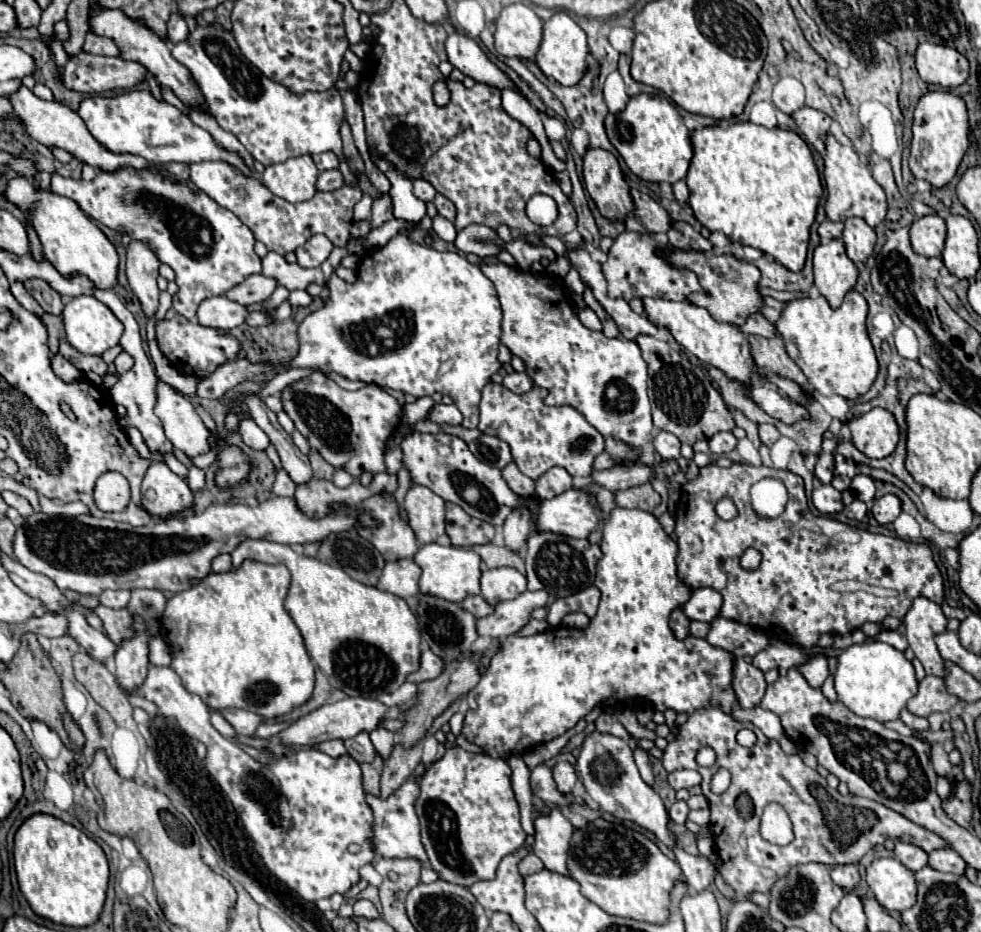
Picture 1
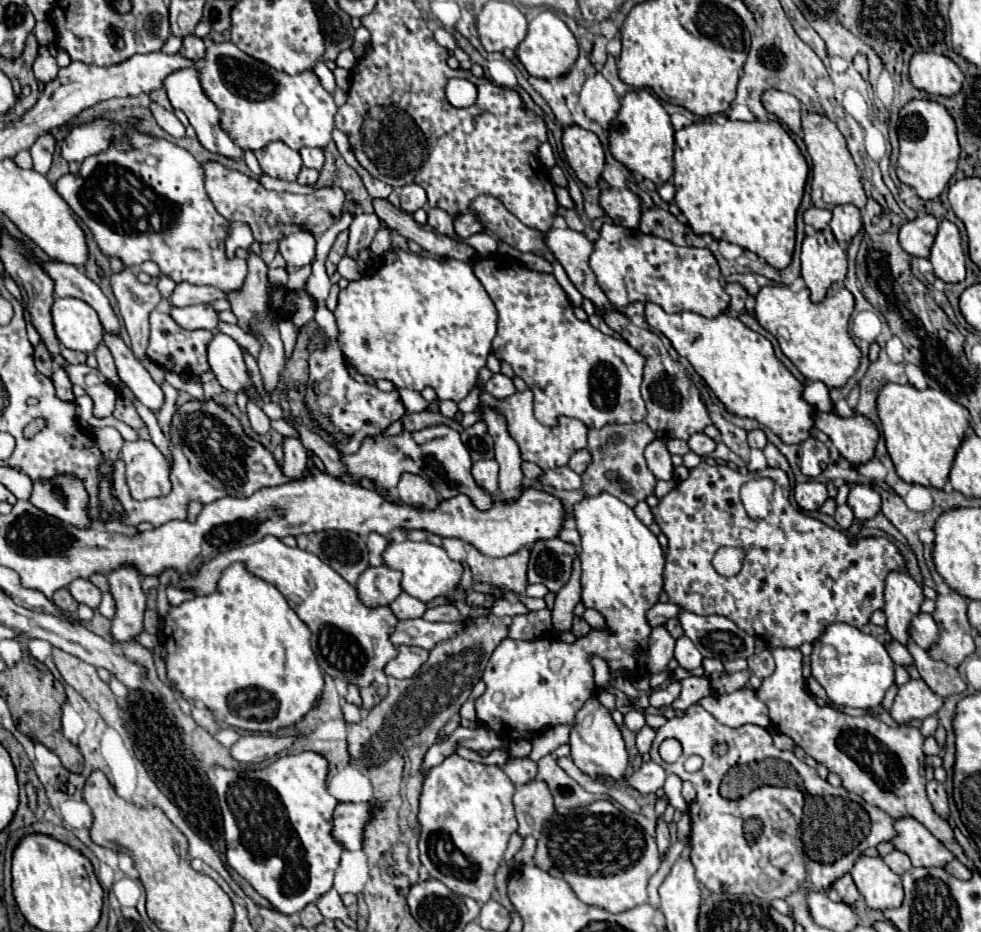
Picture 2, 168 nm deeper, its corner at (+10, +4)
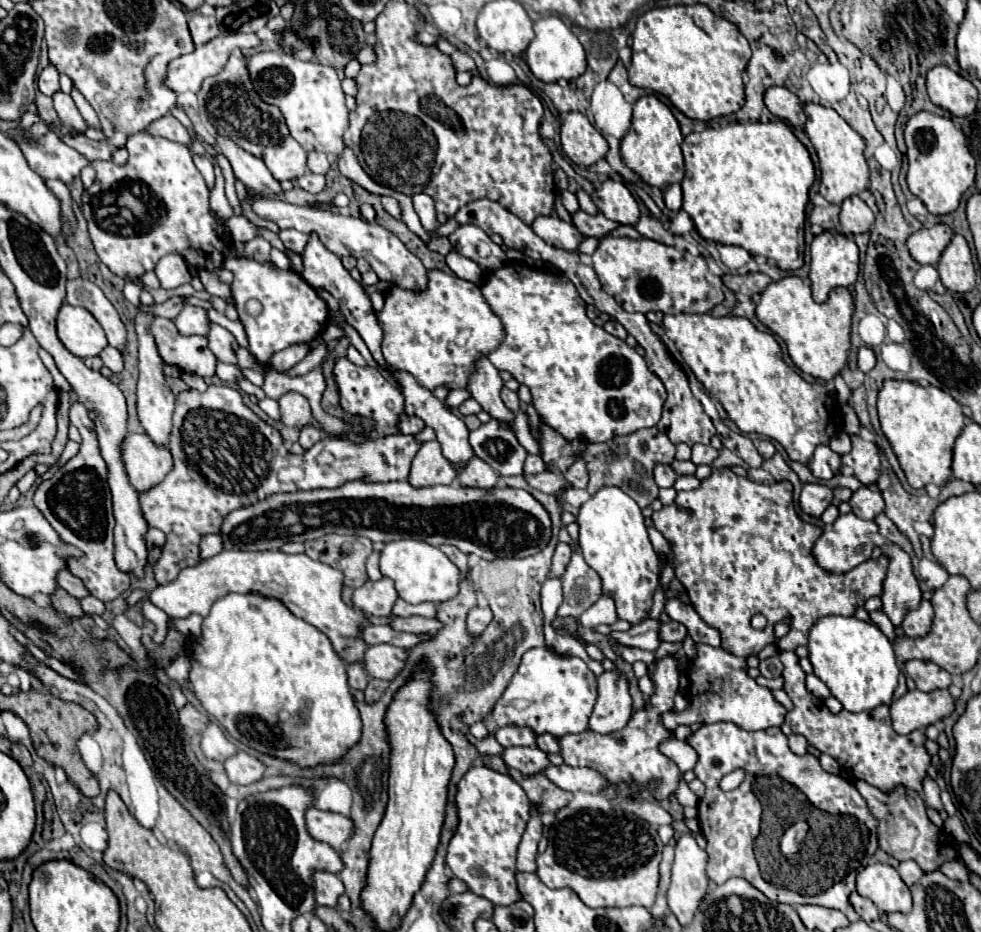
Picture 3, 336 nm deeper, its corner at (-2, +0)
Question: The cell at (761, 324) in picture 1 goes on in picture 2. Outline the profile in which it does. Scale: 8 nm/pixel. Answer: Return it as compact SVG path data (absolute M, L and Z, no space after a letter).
M602 225L590 255L590 267L610 303L620 309L634 301L654 303L666 313L692 311L704 317L726 313L730 295L720 285L720 269L708 249L678 247L666 239L644 235L620 225Z

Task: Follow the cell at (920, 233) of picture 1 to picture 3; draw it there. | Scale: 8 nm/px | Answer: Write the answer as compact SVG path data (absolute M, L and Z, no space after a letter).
M936 223L928 229L920 229L916 233L912 233L906 241L910 255L918 261L918 263L928 263L928 265L936 265L942 251L946 249L946 245L950 243L954 231L944 225L944 223Z

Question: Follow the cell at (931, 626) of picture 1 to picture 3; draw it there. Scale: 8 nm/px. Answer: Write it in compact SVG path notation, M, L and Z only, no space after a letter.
M886 545L882 553L890 559L882 593L882 611L896 627L900 627L908 609L916 609L916 605L920 605L922 591L912 571L910 557L900 547Z

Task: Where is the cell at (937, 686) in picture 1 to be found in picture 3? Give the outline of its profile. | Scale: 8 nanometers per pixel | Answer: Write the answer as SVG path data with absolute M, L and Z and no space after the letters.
M912 689L890 705L892 727L900 735L908 735L914 729L926 729L928 725L948 717L952 711L954 699L948 689L934 689L932 693Z

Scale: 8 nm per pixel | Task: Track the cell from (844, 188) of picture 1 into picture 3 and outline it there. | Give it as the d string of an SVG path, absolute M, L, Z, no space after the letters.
M808 103L804 105L804 111L808 117L804 131L810 137L820 161L820 195L828 203L840 205L844 199L866 191L870 171L864 159L864 139L834 109Z

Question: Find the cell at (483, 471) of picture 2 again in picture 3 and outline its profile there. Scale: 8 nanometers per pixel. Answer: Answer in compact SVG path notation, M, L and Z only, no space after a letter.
M472 457L466 467L460 469L460 483L464 487L480 487L480 489L494 489L498 483L498 473L480 457Z

